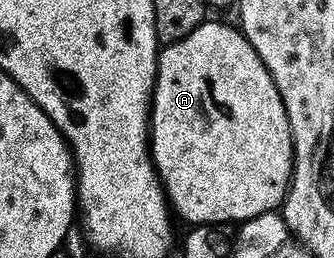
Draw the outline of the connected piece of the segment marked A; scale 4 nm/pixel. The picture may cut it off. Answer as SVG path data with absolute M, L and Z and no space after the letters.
M203 21L192 35L180 39L171 45L162 45L158 54L158 74L154 84L154 98L150 101L150 157L154 160L154 170L162 183L162 190L170 202L170 208L191 226L217 225L219 223L241 223L261 213L273 213L286 200L286 192L290 190L290 176L294 170L294 140L288 123L288 115L284 111L284 103L280 91L276 91L276 83L272 83L272 75L268 75L268 67L256 55L252 43L242 34L241 28L221 25L218 21Z

